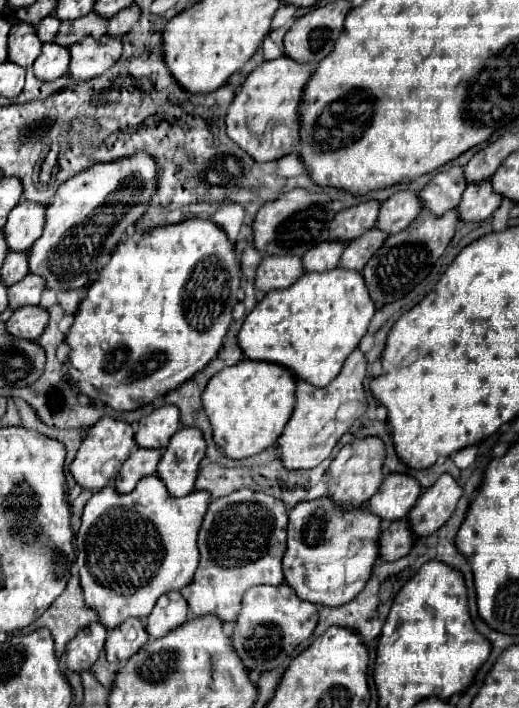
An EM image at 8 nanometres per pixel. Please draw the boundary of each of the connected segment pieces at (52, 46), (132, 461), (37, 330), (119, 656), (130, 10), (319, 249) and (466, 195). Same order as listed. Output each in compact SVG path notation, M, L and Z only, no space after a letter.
M45 43L41 55L33 63L33 73L41 81L55 81L69 69L69 51L57 43Z
M135 449L129 459L123 463L117 479L115 479L115 489L117 493L125 495L135 489L141 477L153 475L157 471L157 463L161 459L161 451L153 449Z
M27 305L27 307L17 309L5 325L13 337L37 341L47 325L47 319L49 319L49 313L45 309L37 305Z
M127 619L119 627L115 627L105 643L107 661L127 661L133 653L137 653L145 641L149 639L145 625L141 619Z
M135 5L119 11L115 17L109 19L107 35L111 35L111 37L125 35L133 27L133 23L137 23L137 19L139 19L139 7L135 7Z
M339 241L317 243L315 247L311 247L301 257L305 271L329 271L329 269L335 269L339 265L339 259L341 259L341 253L343 253L345 245L347 243L339 243Z
M489 181L485 183L469 183L463 191L461 203L457 207L459 219L467 223L477 223L489 219L501 203L501 195L497 195Z

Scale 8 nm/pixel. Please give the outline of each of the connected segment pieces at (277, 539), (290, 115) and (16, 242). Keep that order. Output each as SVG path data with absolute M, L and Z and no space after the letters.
M239 489L231 495L213 499L209 503L209 509L205 513L203 525L199 529L197 547L199 547L199 569L195 573L195 579L189 587L181 591L185 597L191 613L195 617L201 615L215 615L223 623L235 621L241 609L241 597L247 589L255 585L281 585L283 583L283 569L281 559L285 555L285 539L287 539L287 509L283 501L253 489Z
M289 57L263 61L241 85L225 115L227 135L255 161L277 161L293 153L299 145L299 105L303 87L311 77L307 63L297 63Z
M19 201L5 223L3 237L9 251L29 251L41 235L45 223L45 207L31 201Z

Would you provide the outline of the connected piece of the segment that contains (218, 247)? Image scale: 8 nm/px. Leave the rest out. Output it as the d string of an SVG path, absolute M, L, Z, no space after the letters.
M187 219L183 223L177 225L167 225L167 227L155 227L147 233L135 233L133 237L125 239L119 243L119 247L115 247L113 257L109 259L109 263L101 269L97 281L89 287L87 297L79 303L79 309L75 313L75 321L71 325L71 329L65 335L65 343L69 345L71 353L69 353L69 369L67 369L67 379L71 385L75 385L79 389L81 395L87 395L91 401L95 403L103 403L113 407L115 411L133 411L137 407L143 407L147 403L151 403L153 399L165 395L167 391L179 387L181 383L189 381L197 371L205 369L207 363L217 355L221 341L229 329L229 323L233 321L231 317L231 309L237 303L237 291L239 291L239 283L241 283L241 267L237 265L237 253L235 253L235 245L227 239L225 231L215 225L209 219Z

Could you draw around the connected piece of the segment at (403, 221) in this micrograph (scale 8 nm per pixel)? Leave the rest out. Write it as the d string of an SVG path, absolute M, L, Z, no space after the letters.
M413 191L393 193L387 201L381 203L377 229L381 229L387 235L403 231L419 215L419 211L421 211L421 201L417 199L417 193Z

